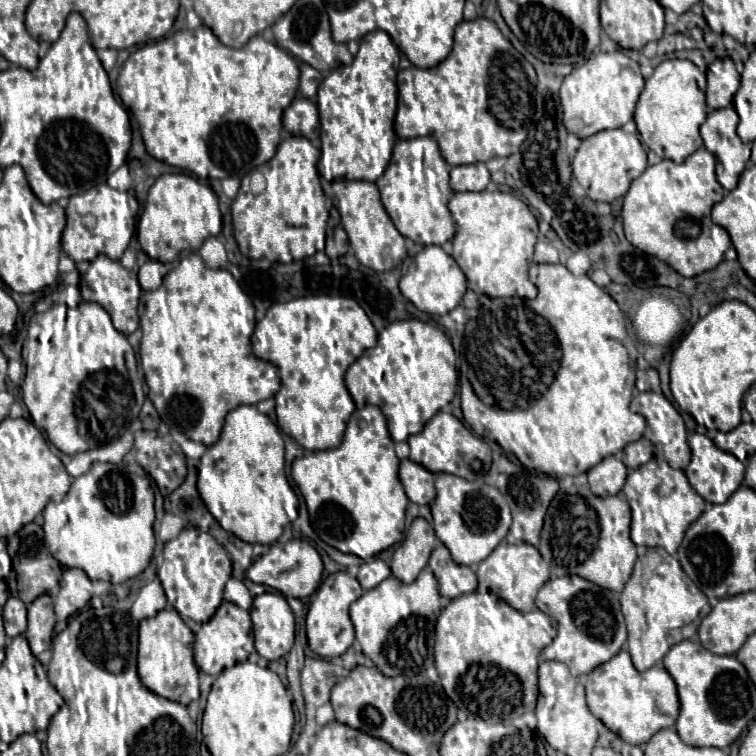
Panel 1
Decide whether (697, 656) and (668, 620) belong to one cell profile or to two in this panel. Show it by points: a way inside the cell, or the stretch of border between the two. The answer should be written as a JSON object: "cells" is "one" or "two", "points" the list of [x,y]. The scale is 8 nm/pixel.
{"cells":"two","points":[[662,663],[667,652],[675,644],[679,644],[683,640],[697,638]]}

